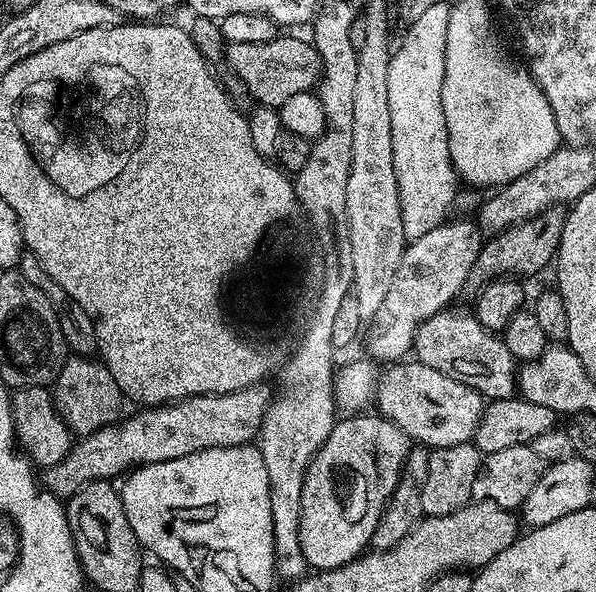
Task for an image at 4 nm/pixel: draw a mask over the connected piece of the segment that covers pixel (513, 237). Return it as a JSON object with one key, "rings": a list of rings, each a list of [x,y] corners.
{"rings":[[[552,205],[530,221],[520,221],[518,225],[504,229],[502,233],[492,234],[477,252],[477,258],[467,275],[464,288],[479,291],[488,281],[495,281],[498,277],[521,275],[517,273],[537,273],[548,265],[550,268],[557,256],[566,212],[566,206]]]}

